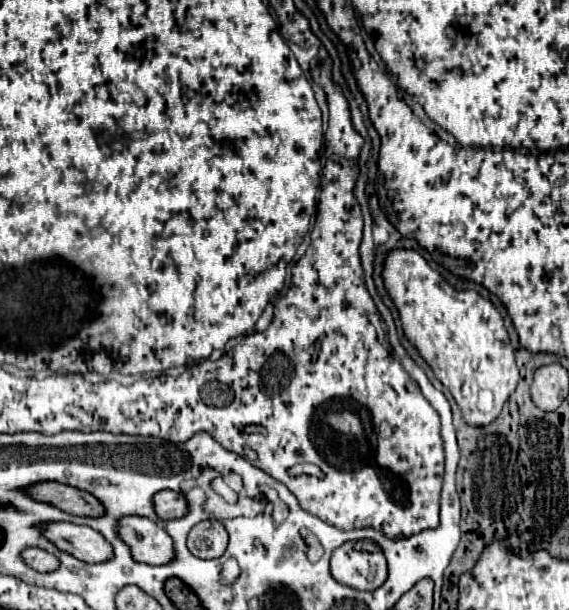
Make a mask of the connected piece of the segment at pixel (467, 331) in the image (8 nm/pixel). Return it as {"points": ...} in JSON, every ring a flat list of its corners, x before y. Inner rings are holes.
{"points":[[413,249,389,251,383,279,399,309,407,339,419,349,435,377,453,393,465,421,475,427,495,421,519,381,513,347,497,307,477,291,453,289]]}

